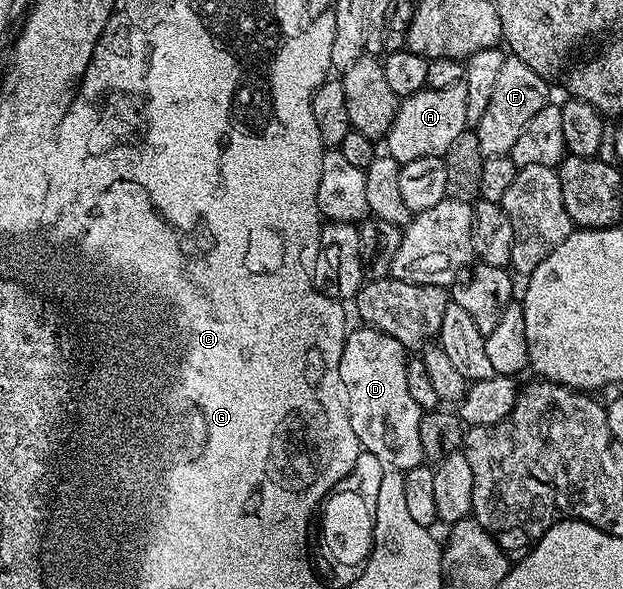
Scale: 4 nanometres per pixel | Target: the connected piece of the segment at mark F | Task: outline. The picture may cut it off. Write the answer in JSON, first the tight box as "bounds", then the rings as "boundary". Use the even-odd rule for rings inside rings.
{"bounds":[473,55,549,157],"boundary":[[[508,55],[501,62],[489,106],[485,106],[485,114],[481,114],[479,123],[473,128],[483,157],[506,156],[513,150],[513,142],[517,142],[521,130],[525,130],[525,122],[529,122],[529,118],[533,118],[533,114],[537,114],[537,110],[549,102],[547,84],[543,79],[540,72],[525,66],[521,58]]]}

